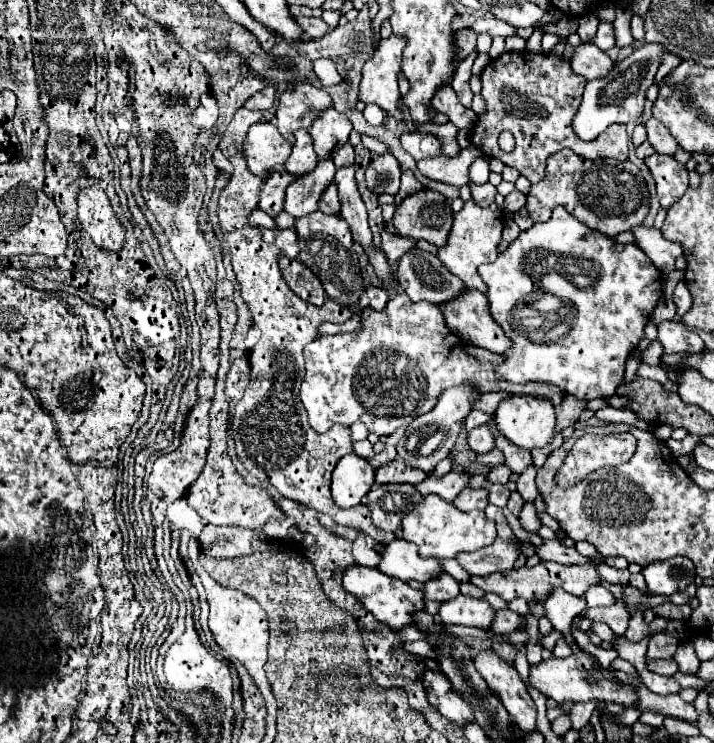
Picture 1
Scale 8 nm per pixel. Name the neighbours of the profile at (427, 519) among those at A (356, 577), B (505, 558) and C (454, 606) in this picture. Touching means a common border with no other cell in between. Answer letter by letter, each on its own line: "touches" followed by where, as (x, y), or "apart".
A: apart
B: touches (476, 549)
C: apart

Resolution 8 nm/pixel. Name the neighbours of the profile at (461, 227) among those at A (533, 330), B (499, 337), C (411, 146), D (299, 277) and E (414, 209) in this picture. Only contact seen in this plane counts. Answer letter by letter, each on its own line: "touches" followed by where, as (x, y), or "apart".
A: touches (481, 276)
B: touches (478, 291)
C: apart
D: apart
E: touches (449, 233)

